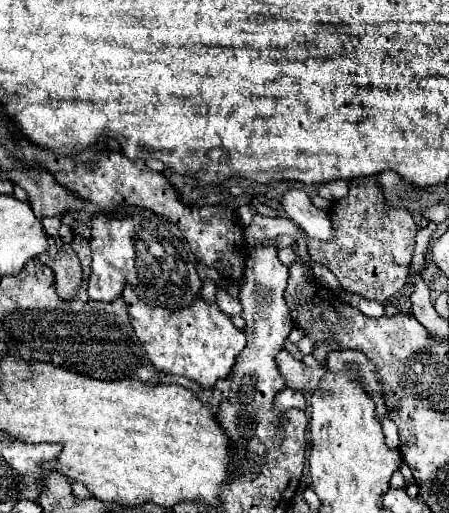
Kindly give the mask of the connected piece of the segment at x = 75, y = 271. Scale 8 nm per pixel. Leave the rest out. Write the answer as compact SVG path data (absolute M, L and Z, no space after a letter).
M64 243L56 259L52 259L48 253L40 255L38 259L54 269L58 297L64 301L70 301L82 283L82 267L80 267L80 259L76 257L74 249Z

